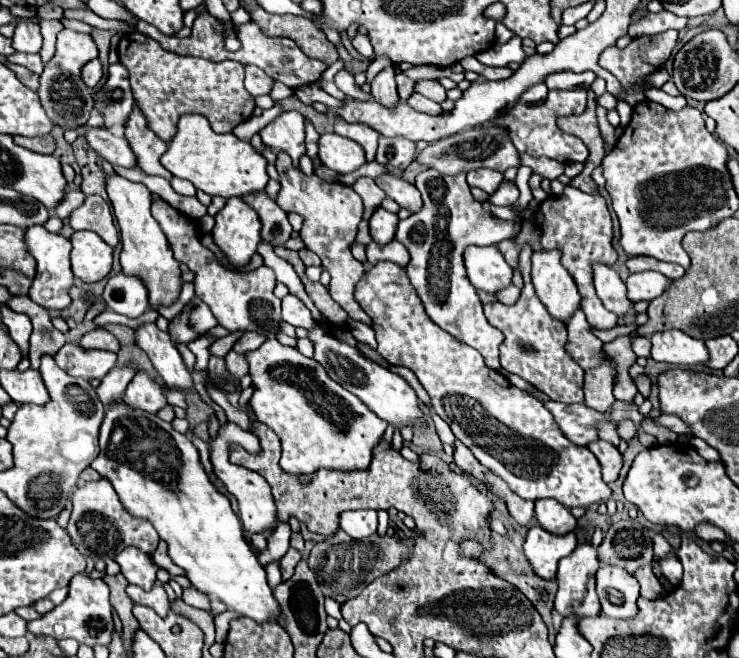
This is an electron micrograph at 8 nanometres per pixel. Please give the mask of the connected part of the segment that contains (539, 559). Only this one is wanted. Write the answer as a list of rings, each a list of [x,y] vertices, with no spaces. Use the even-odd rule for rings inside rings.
[[[535,525],[525,537],[525,557],[531,563],[535,575],[539,575],[541,579],[555,579],[559,559],[569,555],[575,545],[575,533],[557,537],[553,533],[547,533],[540,525]]]

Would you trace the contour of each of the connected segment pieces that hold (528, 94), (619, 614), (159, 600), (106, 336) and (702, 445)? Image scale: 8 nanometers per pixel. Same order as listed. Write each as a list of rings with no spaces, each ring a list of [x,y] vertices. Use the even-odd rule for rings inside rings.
[[[537,83],[537,85],[529,87],[529,91],[525,91],[519,101],[521,101],[521,103],[539,103],[539,101],[545,99],[547,91],[549,91],[549,89],[547,89],[545,83]]]
[[[603,565],[599,571],[597,571],[597,595],[599,595],[599,601],[601,601],[601,609],[605,615],[609,617],[617,617],[617,619],[629,619],[637,613],[637,597],[639,597],[639,583],[637,579],[627,573],[627,571],[621,571],[621,567],[613,567],[613,565]]]
[[[155,583],[155,585],[151,587],[151,591],[143,591],[143,589],[137,587],[137,585],[129,585],[129,587],[127,587],[127,595],[133,599],[133,603],[147,605],[147,607],[151,607],[157,615],[161,615],[161,617],[165,617],[167,611],[171,609],[169,599],[167,599],[167,593],[165,593],[165,589],[163,589],[161,583]]]
[[[97,327],[97,329],[89,331],[87,335],[83,335],[81,347],[85,347],[85,349],[105,349],[105,351],[117,353],[117,351],[119,351],[119,341],[117,341],[117,337],[111,335],[109,331]]]
[[[693,437],[693,439],[691,439],[691,445],[697,449],[697,453],[699,453],[703,459],[707,459],[707,461],[717,461],[717,459],[719,459],[719,453],[713,451],[713,447],[709,447],[703,439]]]

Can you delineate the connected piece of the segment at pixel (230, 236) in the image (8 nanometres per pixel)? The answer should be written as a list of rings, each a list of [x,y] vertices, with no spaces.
[[[239,197],[227,199],[225,207],[215,215],[213,239],[221,247],[221,251],[231,259],[233,265],[247,265],[251,255],[255,253],[259,241],[261,241],[261,221],[259,221],[259,215],[247,203],[243,203],[243,199],[239,199]]]

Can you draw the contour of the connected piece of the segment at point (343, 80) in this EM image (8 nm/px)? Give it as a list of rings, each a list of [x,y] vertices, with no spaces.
[[[341,69],[337,75],[335,75],[335,83],[337,87],[347,95],[347,97],[353,97],[359,101],[369,101],[373,99],[371,93],[365,93],[357,83],[355,83],[355,75],[349,71],[349,69]]]

